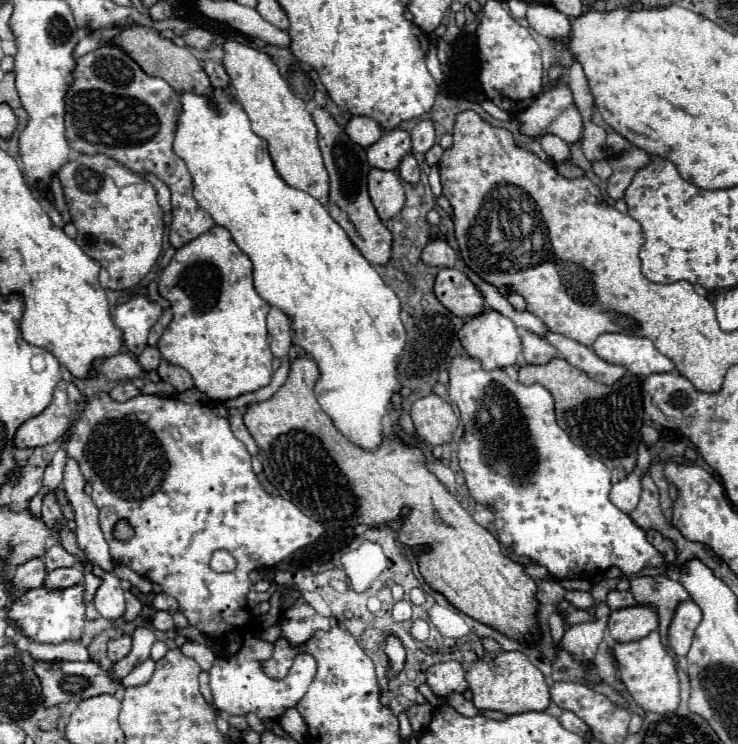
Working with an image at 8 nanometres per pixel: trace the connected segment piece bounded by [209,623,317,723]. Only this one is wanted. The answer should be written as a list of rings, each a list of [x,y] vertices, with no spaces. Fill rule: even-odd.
[[[248,627],[240,629],[234,628],[234,638],[229,638],[227,641],[227,647],[229,643],[229,649],[227,657],[221,657],[213,663],[211,671],[209,671],[209,679],[211,679],[211,691],[213,691],[213,699],[215,699],[215,707],[227,715],[245,715],[245,713],[255,713],[259,715],[261,721],[265,723],[271,723],[271,721],[277,721],[285,709],[289,707],[295,707],[297,701],[307,693],[307,687],[309,683],[313,681],[315,677],[315,659],[309,655],[309,653],[299,653],[295,659],[293,659],[293,665],[287,673],[287,677],[283,679],[271,679],[265,671],[263,671],[263,663],[271,659],[273,655],[273,645],[271,643],[265,643],[261,639],[257,638],[254,631],[249,630]]]

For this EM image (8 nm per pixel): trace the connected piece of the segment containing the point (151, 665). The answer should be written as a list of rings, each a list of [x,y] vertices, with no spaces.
[[[153,659],[143,661],[143,663],[137,665],[127,677],[121,679],[123,687],[135,687],[135,685],[143,685],[143,683],[147,683],[149,677],[151,677],[151,673],[153,673],[153,669],[155,669],[155,661],[153,661]]]

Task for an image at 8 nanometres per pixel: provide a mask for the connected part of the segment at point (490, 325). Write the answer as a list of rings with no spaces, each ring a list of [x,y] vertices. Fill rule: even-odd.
[[[483,309],[483,313],[467,319],[457,335],[459,335],[459,341],[465,349],[465,353],[469,357],[479,359],[487,371],[513,365],[517,361],[517,353],[521,351],[521,341],[519,341],[519,335],[517,335],[513,321],[493,309]]]

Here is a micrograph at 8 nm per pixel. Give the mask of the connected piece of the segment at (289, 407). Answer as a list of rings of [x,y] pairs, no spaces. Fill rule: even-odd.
[[[299,357],[291,363],[291,373],[285,385],[271,399],[247,407],[245,427],[259,447],[265,477],[273,483],[273,487],[277,487],[283,499],[291,501],[311,519],[321,521],[325,527],[379,527],[393,521],[399,523],[401,527],[397,531],[397,541],[401,545],[429,547],[429,551],[417,555],[417,565],[433,591],[445,595],[453,607],[475,621],[501,631],[509,639],[527,643],[529,633],[537,631],[535,611],[539,603],[535,599],[535,581],[527,577],[525,565],[507,557],[501,549],[501,543],[485,527],[473,521],[469,511],[463,509],[449,489],[429,471],[423,451],[417,445],[407,445],[393,433],[385,435],[383,443],[375,451],[365,451],[341,435],[331,417],[315,399],[313,389],[319,381],[319,375],[319,367],[311,357]],[[405,507],[409,507],[409,515],[403,515]]]

